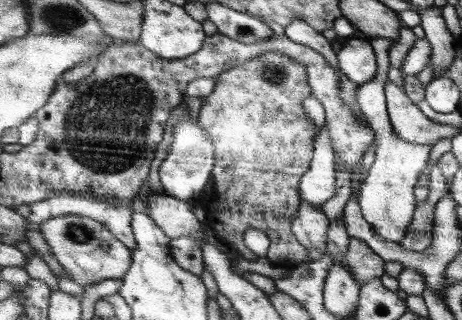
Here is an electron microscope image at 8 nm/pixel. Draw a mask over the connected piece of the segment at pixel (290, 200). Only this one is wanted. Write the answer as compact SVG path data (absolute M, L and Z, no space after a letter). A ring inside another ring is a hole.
M268 51L255 56L246 64L226 70L216 76L216 86L209 97L204 98L200 112L200 122L210 133L214 147L214 168L210 217L206 224L246 260L257 261L260 257L244 245L243 236L246 230L256 228L270 239L266 259L282 269L293 269L296 265L312 261L307 255L307 248L296 242L292 236L292 216L298 212L300 196L298 184L310 166L316 126L312 119L304 114L302 100L310 96L310 86L306 78L306 66L281 52Z

